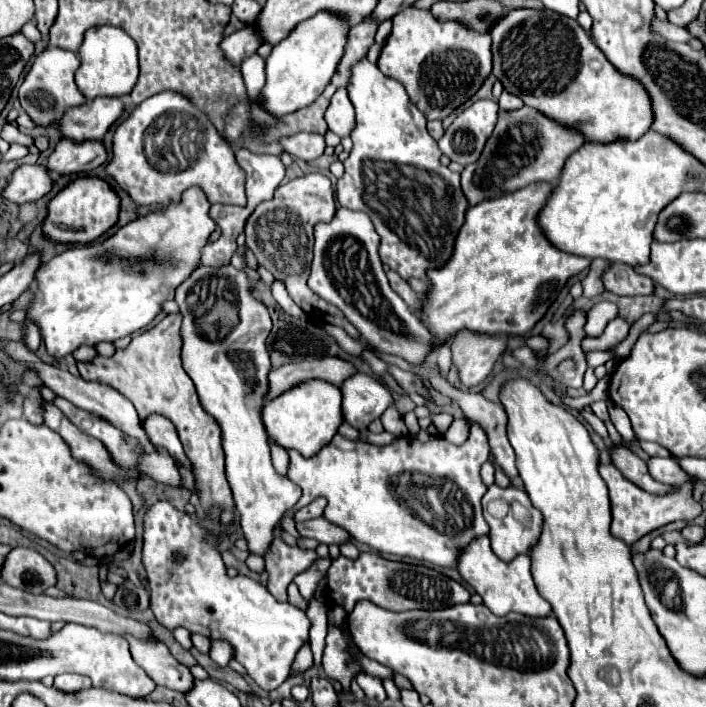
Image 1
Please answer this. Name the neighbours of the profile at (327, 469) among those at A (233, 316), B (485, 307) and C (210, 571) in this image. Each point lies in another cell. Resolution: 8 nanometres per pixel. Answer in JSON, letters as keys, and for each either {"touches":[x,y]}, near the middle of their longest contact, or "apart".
{"A":{"touches":[300,490]},"B":"apart","C":"apart"}

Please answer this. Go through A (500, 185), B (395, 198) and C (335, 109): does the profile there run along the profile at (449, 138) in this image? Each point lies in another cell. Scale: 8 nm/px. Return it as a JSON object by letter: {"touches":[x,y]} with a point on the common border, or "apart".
{"A":{"touches":[484,145]},"B":{"touches":[439,147]},"C":"apart"}

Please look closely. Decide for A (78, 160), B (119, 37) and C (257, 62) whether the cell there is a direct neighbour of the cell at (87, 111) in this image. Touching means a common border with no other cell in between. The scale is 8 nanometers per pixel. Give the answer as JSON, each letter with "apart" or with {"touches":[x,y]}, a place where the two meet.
{"A":{"touches":[83,140]},"B":{"touches":[104,96]},"C":"apart"}

